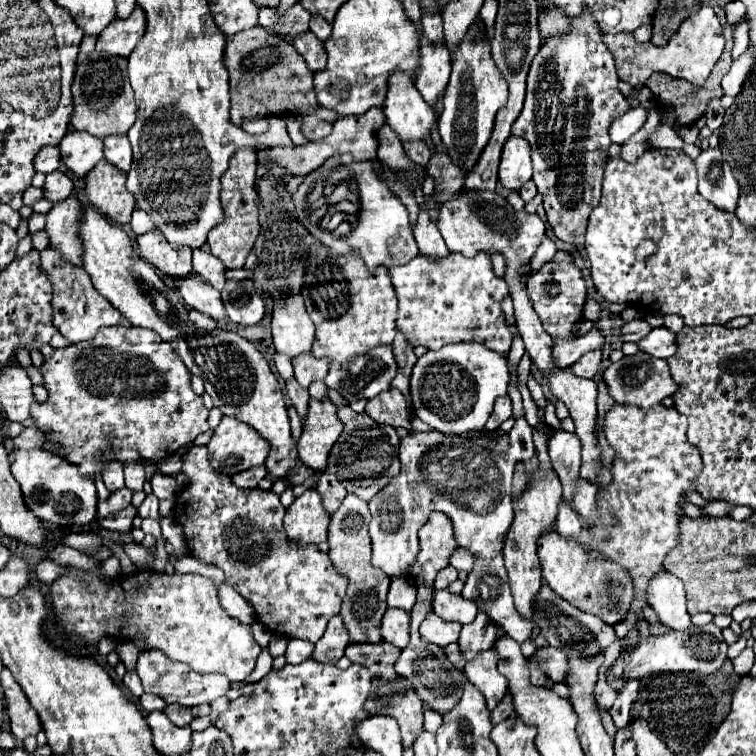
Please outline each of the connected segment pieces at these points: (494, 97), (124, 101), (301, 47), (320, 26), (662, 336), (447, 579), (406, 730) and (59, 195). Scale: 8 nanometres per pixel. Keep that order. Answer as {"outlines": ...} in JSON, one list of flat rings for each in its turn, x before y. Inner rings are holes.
{"outlines":[[[477,17,459,44,459,50,451,56,453,70,443,96,443,112,439,118,441,140,447,146,453,162,465,170,471,170,477,164,481,150,491,138,495,116,507,104,507,82,491,58,491,46,485,40,487,36,483,27,484,24,481,26,481,19],[479,30,483,30,482,34,479,34]],[[97,56,89,62,79,62,73,80,73,102,75,110,71,124,75,130,89,132,97,138,107,138,111,134,127,134,135,122,135,98,127,78,127,60,119,56]],[[305,32,293,40,295,50,305,58,307,66,317,72,327,66,327,54,323,48,323,42,319,42,311,32]],[[311,16,311,24,309,30,319,38,319,40,327,40,327,36,331,34,331,26,327,24,327,20,323,16]],[[655,328,647,334,647,338,639,340,637,346,641,352,647,352,653,358,667,360,675,354,675,334,667,328]],[[447,566,447,568,443,568,439,574,437,574,437,578,435,578,435,588,437,590,443,590,443,588,447,588,451,582,455,582,457,580,457,570,453,568,453,566]],[[405,688,405,692,381,696,381,700,369,698,369,702,365,704,365,710,371,716,377,716,377,714,393,716,401,726,405,748,413,746,415,736,419,736,419,732,423,732,423,702,413,690]],[[53,172,51,176,47,176,43,196,49,202,61,202,61,200,69,198,71,192,73,192,73,182,63,172]]]}

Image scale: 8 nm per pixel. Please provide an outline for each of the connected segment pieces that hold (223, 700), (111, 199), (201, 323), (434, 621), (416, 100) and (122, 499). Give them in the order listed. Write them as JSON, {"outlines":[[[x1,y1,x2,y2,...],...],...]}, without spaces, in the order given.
{"outlines":[[[227,696,220,697,219,700,213,700,213,702,211,702,210,717,212,724,215,724,219,716,227,711,227,704,229,704,229,698,227,698]],[[105,158,85,176,85,194,89,204,113,222,127,224,131,220,135,196,125,188,125,174]],[[191,310,191,312,189,312,189,320,191,320,195,326,205,328,205,330,215,330,215,328,217,328,217,320,213,320,211,316,205,316,205,314,197,312,197,310]],[[433,612,421,622,419,626,419,632,421,632,421,638,429,644,435,644,435,646,447,646,451,642,457,642,459,638,459,632,461,632,461,624,459,622,445,622,441,620,439,616,435,616]],[[395,70,389,76,383,112,387,124,399,134,403,142,425,140,435,124,435,112,427,108,413,80,401,70]],[[121,488,121,490,113,492,109,500,97,504,97,514,99,516,109,516,113,512,119,512,119,510,123,510,123,508,127,508,131,504,131,498,133,498,133,490]]]}

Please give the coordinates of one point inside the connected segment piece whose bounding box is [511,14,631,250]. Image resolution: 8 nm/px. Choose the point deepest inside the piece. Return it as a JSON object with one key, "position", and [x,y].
{"position":[572,96]}

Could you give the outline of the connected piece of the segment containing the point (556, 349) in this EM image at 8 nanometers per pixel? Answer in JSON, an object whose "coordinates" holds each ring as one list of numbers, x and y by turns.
{"coordinates":[[593,328,581,338,569,338,569,340,555,340,553,342,553,360,559,368,573,366,583,354,591,350,599,350,603,346,603,334,599,328]]}

